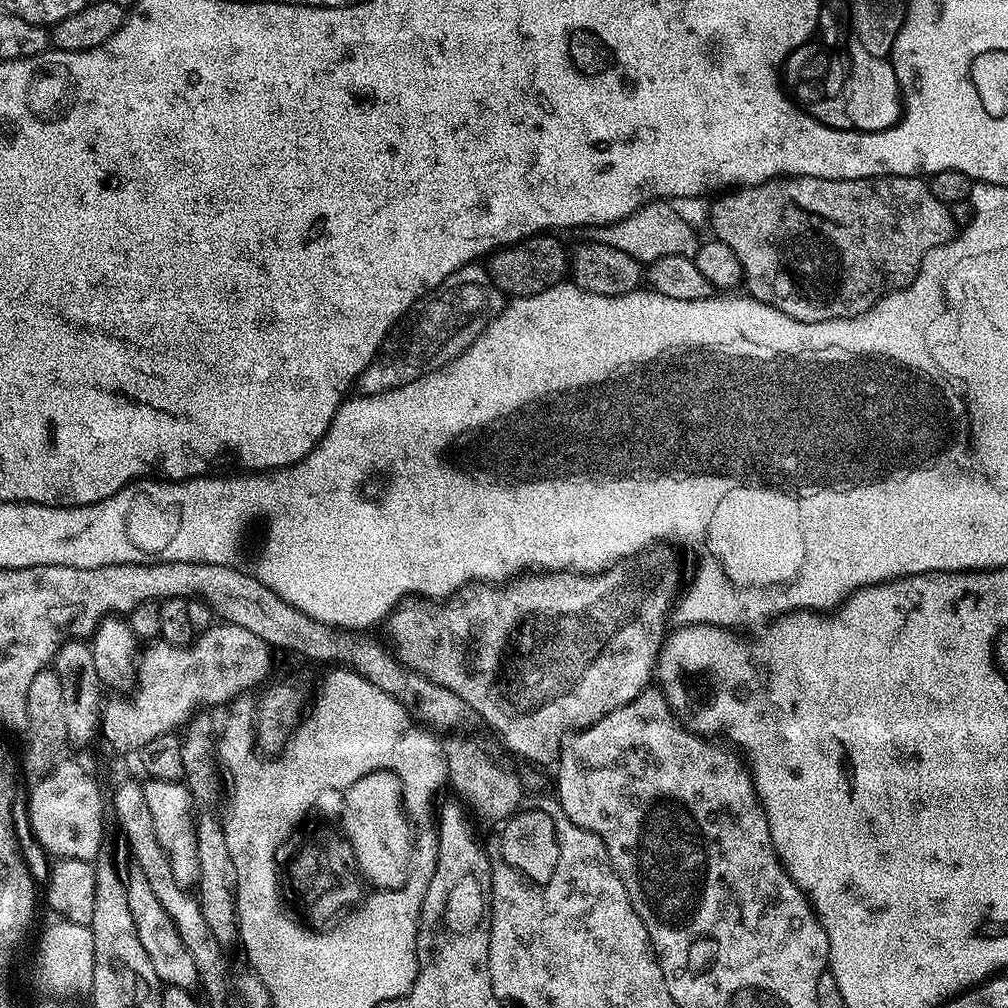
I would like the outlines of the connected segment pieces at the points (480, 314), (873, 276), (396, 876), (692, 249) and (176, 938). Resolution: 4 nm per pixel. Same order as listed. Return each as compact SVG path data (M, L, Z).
M476 262L462 266L454 274L450 274L450 278L446 278L446 282L439 284L422 299L414 301L411 313L388 331L388 336L380 343L380 349L372 359L372 364L360 375L359 395L373 396L389 392L398 386L406 386L406 382L414 382L418 378L446 366L451 360L461 356L480 337L482 330L486 330L488 323L503 310L505 303L506 297L488 277L487 267Z
M813 176L777 178L767 180L764 184L741 186L727 194L717 195L713 200L716 201L711 201L710 204L711 235L726 246L730 246L734 254L738 254L738 262L744 271L747 295L753 300L760 300L763 304L782 310L782 314L798 322L826 322L838 318L850 318L870 310L889 292L897 292L910 286L910 282L914 282L922 266L922 258L926 258L930 250L948 243L958 232L949 205L938 202L938 198L930 194L927 183L920 176L871 176L861 180L823 180Z
M374 771L352 784L342 797L346 802L343 811L343 828L350 837L350 844L354 848L354 856L358 860L361 875L377 884L378 888L400 889L408 881L408 871L414 851L414 836L409 817L406 815L404 791L400 779L392 772Z
M653 202L644 204L638 211L616 220L612 224L602 224L595 229L595 239L606 246L614 246L614 250L622 250L630 254L630 258L639 260L641 265L653 264L658 258L670 254L695 257L702 240L697 229L687 225L678 218L668 202Z
M138 867L129 868L129 872L128 869L126 872L126 892L127 901L130 902L130 914L134 918L138 938L141 940L146 954L150 954L154 974L158 974L161 985L195 989L200 984L200 975L190 950L186 950L186 942L182 942L170 914L166 914L166 906L162 906L162 902L158 902L158 897L154 895L150 882L146 882L146 874L142 874L142 870Z

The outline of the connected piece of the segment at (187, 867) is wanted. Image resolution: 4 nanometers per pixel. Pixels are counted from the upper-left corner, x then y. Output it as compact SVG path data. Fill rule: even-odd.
M149 779L144 784L144 793L146 794L146 806L150 810L150 818L154 818L154 834L158 834L158 846L166 854L170 862L170 871L174 873L174 882L178 882L181 888L191 889L200 880L200 866L198 864L198 838L196 837L196 817L197 809L194 807L192 792L187 783L174 781L162 781Z

